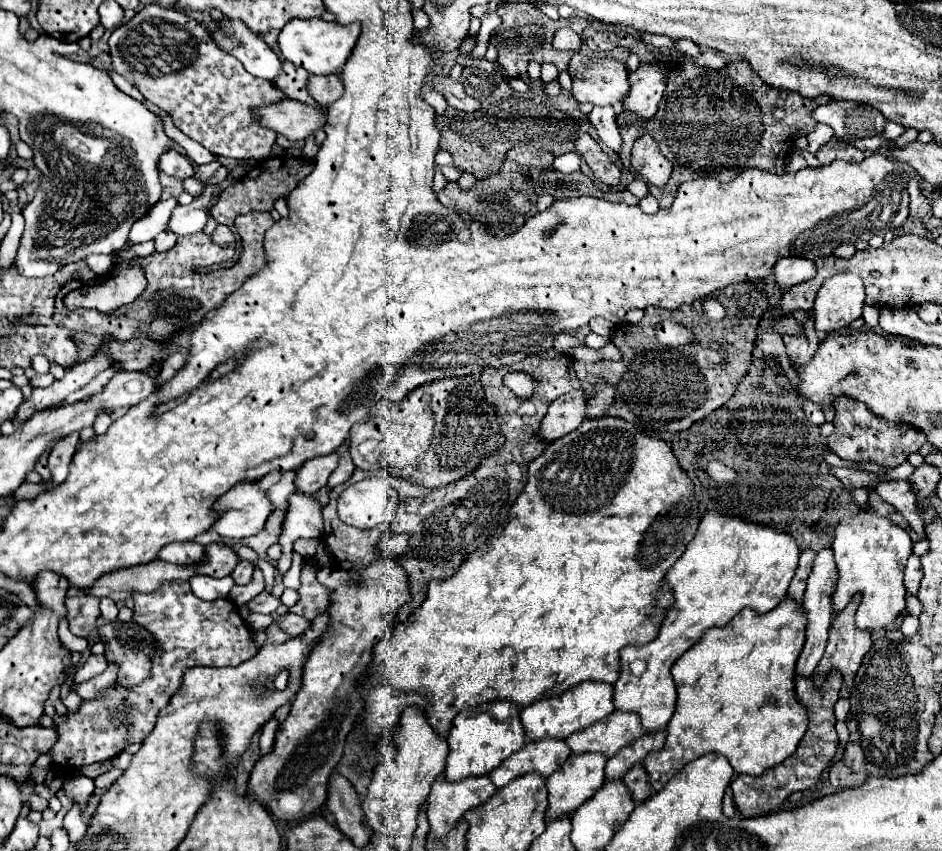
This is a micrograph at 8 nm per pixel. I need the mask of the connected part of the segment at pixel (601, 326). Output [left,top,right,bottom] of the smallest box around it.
[588,319,614,339]

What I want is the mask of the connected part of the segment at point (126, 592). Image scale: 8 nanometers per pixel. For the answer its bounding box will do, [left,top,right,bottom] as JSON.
[88,559,196,599]

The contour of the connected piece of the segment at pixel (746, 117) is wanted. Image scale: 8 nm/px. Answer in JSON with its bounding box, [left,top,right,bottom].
[620,57,822,209]

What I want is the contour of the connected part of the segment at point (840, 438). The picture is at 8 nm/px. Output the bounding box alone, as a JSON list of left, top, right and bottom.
[826,399,926,467]

